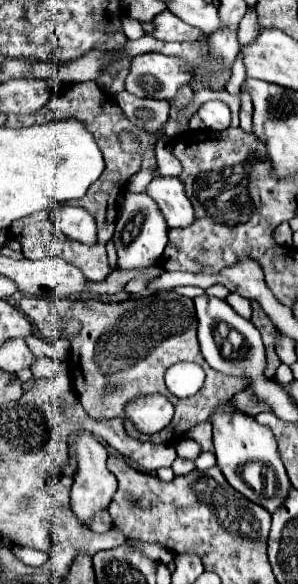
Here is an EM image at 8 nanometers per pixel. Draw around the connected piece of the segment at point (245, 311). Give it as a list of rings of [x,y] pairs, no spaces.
[[[228,294],[226,302],[228,302],[240,316],[244,316],[244,318],[250,318],[250,316],[252,316],[252,306],[250,306],[250,300],[248,300],[248,298],[244,298],[244,296],[240,296],[240,294]]]

